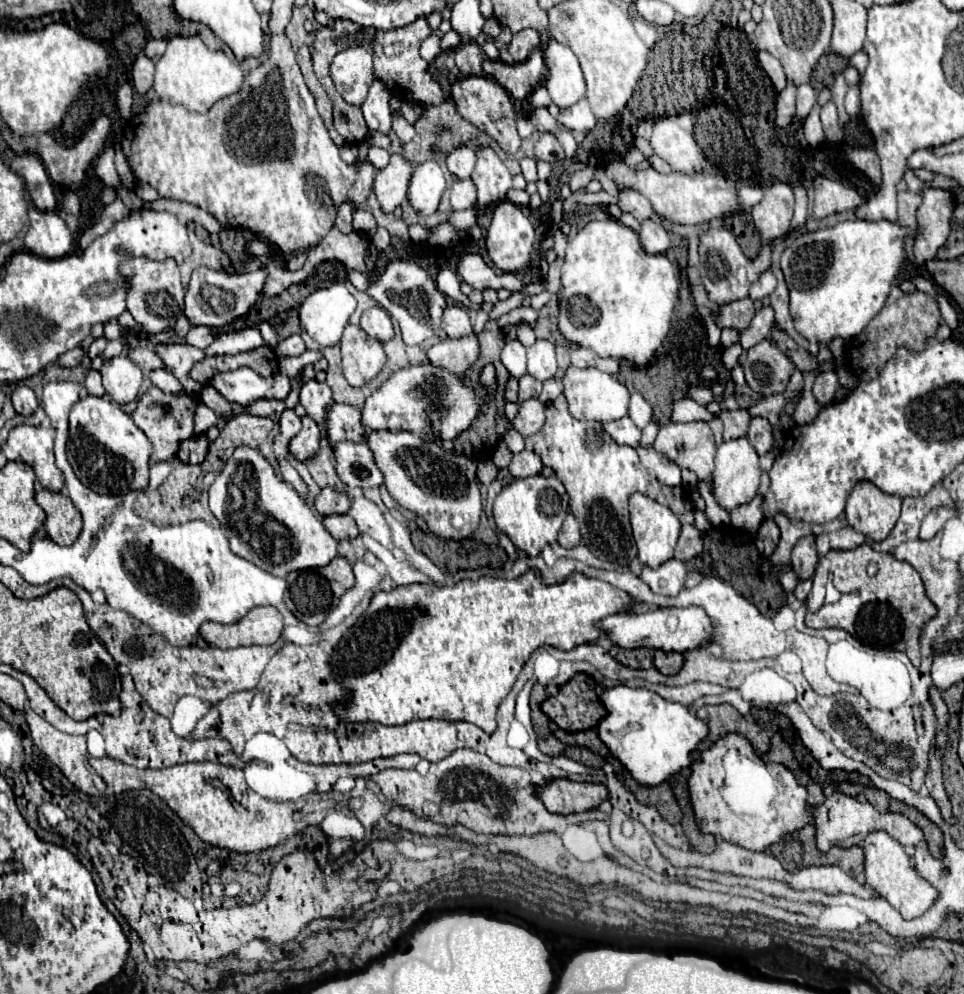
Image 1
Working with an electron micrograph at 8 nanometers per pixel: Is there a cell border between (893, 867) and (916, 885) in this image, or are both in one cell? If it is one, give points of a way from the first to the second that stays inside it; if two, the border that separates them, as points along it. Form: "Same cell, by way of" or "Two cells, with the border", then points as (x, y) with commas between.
Same cell, by way of (904, 874)

